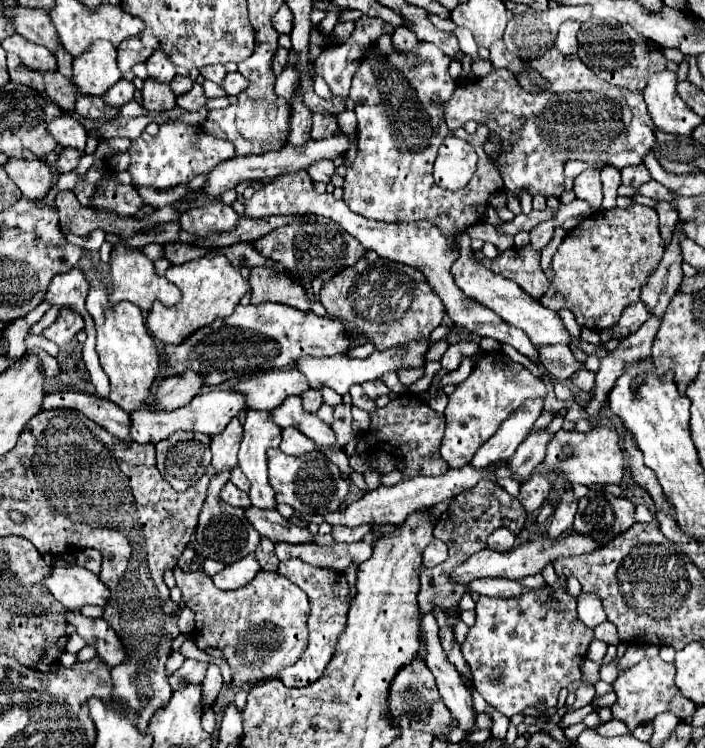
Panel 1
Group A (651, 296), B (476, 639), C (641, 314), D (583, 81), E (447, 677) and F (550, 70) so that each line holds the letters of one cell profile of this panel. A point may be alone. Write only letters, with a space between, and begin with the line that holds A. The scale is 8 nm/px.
A
B
C
D F
E

